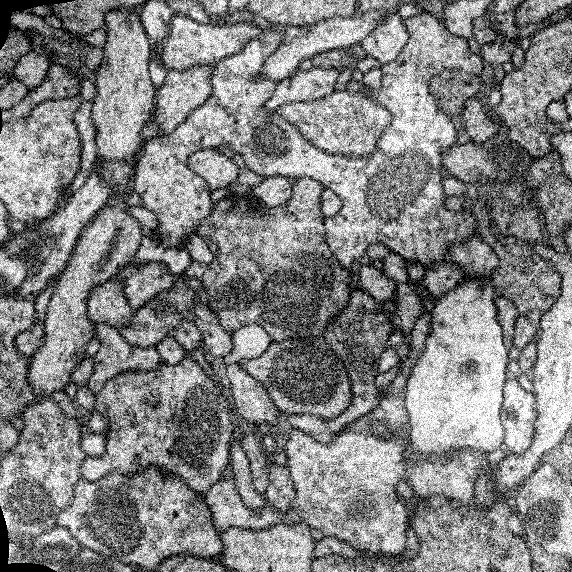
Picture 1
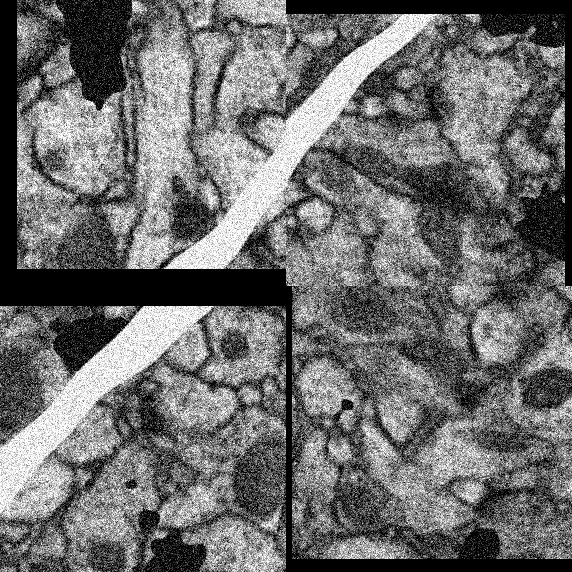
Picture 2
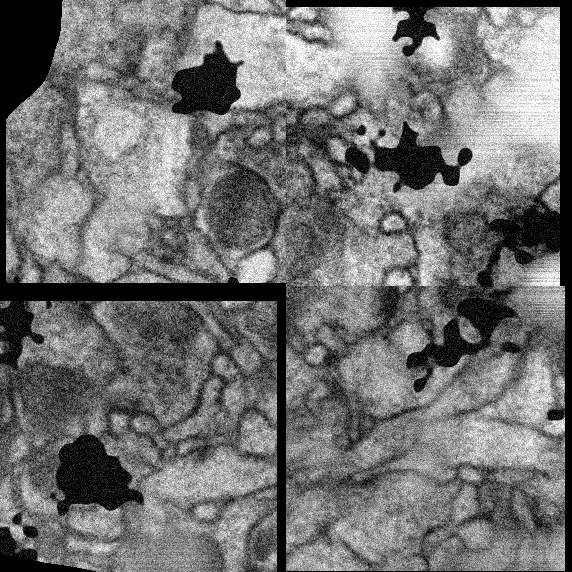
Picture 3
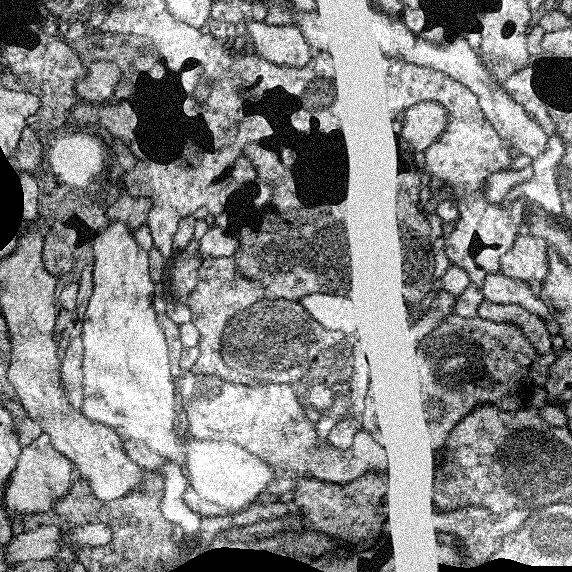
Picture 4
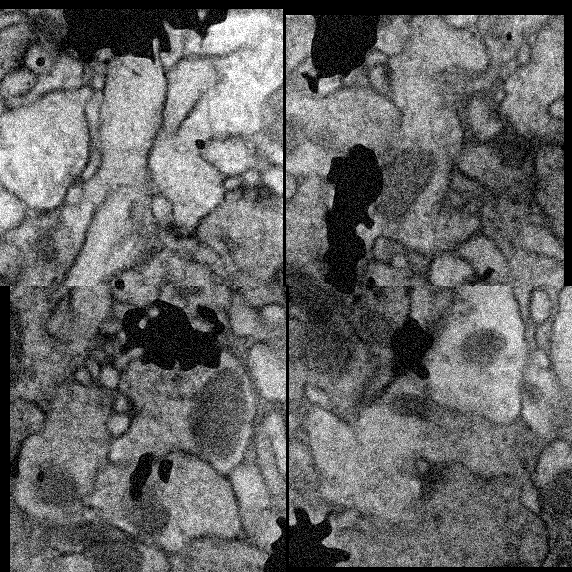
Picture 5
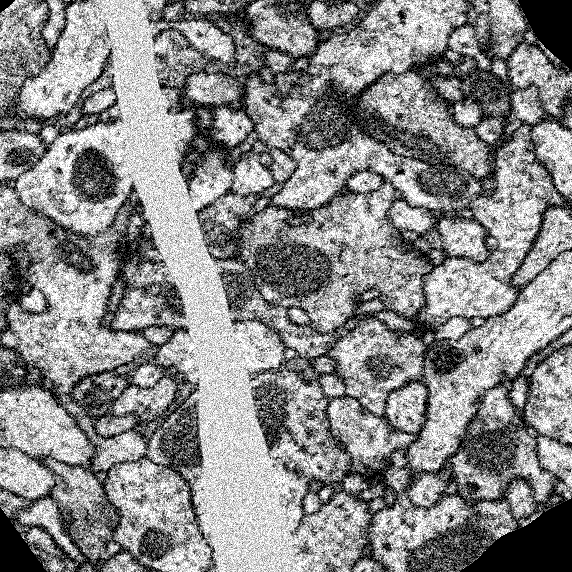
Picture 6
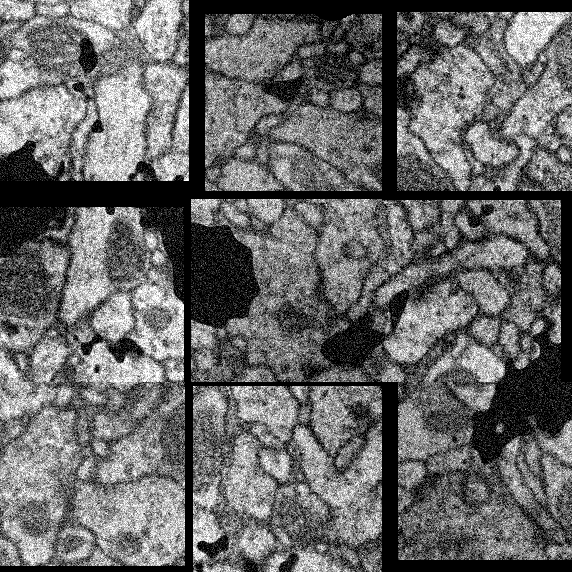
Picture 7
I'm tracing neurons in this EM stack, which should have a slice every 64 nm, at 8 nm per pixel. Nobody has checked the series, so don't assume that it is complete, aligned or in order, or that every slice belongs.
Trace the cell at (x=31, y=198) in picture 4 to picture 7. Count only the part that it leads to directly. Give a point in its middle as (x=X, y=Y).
(x=553, y=279)

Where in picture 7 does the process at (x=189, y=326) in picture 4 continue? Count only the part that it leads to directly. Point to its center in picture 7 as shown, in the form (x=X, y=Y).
(x=427, y=314)

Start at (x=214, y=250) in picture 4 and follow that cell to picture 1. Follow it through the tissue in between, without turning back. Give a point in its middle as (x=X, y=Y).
(x=374, y=281)

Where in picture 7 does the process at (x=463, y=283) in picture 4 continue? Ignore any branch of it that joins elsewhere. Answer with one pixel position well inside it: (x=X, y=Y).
(x=206, y=361)

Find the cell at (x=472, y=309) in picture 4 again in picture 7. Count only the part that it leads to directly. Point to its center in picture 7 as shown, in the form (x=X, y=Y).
(x=176, y=371)

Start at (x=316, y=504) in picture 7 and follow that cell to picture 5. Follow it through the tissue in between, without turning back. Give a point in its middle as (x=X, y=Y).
(x=299, y=472)

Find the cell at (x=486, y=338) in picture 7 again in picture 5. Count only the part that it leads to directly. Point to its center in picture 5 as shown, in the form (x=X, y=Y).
(x=524, y=288)

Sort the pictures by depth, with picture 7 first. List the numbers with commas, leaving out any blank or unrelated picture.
7, 2, 6, 5, 1, 3, 4

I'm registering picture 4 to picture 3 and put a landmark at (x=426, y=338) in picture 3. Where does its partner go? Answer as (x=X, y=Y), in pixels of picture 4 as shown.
(x=413, y=110)

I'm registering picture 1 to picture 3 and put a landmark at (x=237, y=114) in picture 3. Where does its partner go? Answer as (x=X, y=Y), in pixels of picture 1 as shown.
(x=398, y=393)

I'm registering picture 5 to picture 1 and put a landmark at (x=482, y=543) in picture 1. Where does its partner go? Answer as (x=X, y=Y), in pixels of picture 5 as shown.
(x=499, y=517)

